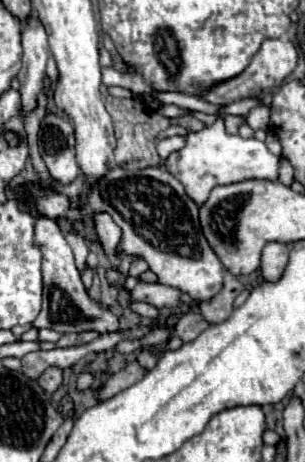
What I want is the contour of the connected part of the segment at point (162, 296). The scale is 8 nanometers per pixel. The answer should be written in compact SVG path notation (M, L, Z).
M137 283L137 287L131 291L131 301L145 301L157 309L175 309L181 305L181 291L161 283Z

